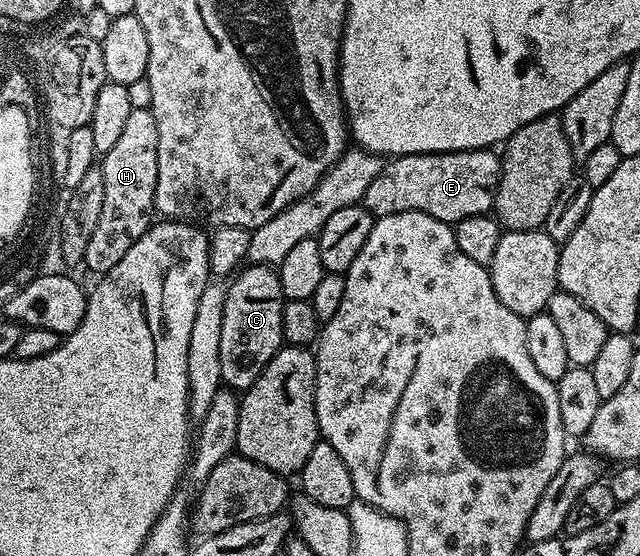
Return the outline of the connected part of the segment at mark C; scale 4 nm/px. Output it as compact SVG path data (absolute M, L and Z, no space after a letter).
M247 265L232 276L223 305L223 337L219 337L219 369L226 388L244 393L263 373L267 361L283 346L283 309L287 302L276 270L269 265Z

